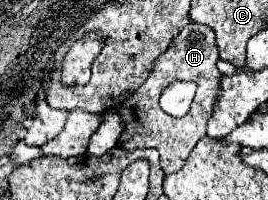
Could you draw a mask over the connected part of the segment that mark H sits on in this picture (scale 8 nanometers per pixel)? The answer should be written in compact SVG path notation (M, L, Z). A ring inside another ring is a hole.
M189 22L179 32L179 36L169 44L163 56L157 60L155 70L145 80L145 84L129 100L115 104L115 112L123 122L123 132L119 134L117 148L125 152L133 152L139 146L157 148L161 154L161 168L165 176L181 170L189 152L205 136L207 120L211 118L213 108L217 106L217 98L221 94L223 74L217 70L217 62L219 62L219 48L215 42L215 32L197 22ZM177 80L185 80L185 82L191 80L197 84L197 94L191 104L191 110L183 118L173 118L167 112L163 112L159 106L159 98L163 90Z

